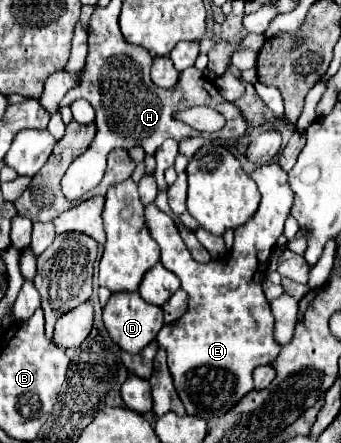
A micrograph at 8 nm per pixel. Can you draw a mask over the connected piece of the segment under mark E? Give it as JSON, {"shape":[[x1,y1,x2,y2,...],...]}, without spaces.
{"shape":[[277,162,259,166,251,178,261,192,259,210,249,224,235,230,233,250,209,264,191,258,171,216,163,214,155,204,145,208,145,226,161,248,161,264,181,280,181,288,189,296,187,312,177,322,165,324,155,340,167,352,167,366,187,414,205,420,223,416,251,392,253,370,261,364,271,364,281,350,273,336,273,314,261,290,261,268,283,234,287,212,293,206,293,192,287,184,287,172]]}

